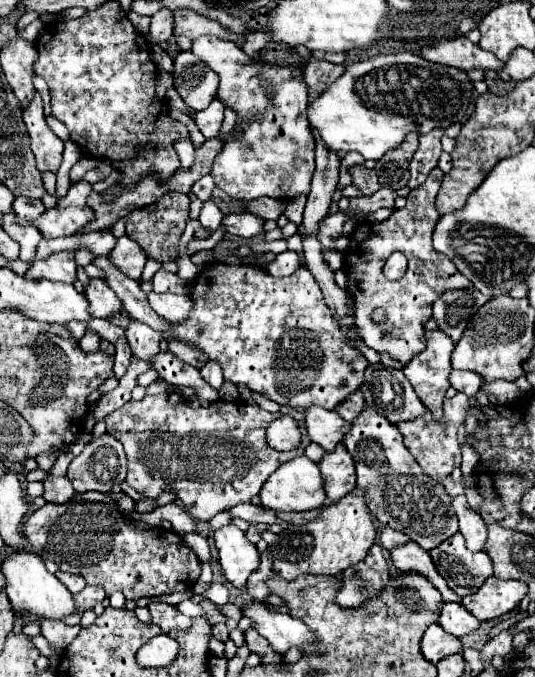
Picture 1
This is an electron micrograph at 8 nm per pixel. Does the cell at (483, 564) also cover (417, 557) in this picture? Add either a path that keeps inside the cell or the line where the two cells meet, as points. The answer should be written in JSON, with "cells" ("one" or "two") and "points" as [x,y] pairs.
{"cells":"two","points":[[428,551],[437,572],[462,599]]}

